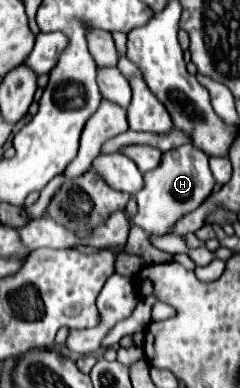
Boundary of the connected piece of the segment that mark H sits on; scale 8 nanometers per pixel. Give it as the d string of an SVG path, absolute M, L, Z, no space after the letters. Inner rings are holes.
M183 145L163 153L161 165L145 173L143 177L145 187L135 195L137 213L129 219L129 227L141 227L147 233L147 237L169 235L175 223L187 213L195 211L211 195L215 187L215 179L209 169L209 157L193 145Z

